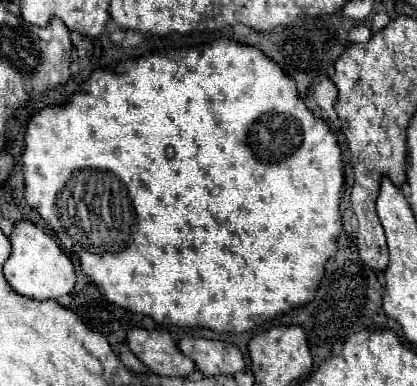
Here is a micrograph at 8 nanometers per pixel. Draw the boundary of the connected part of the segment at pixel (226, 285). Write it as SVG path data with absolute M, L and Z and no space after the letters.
M217 39L217 41L213 41L213 43L209 43L209 45L205 45L205 47L203 47L203 51L201 51L201 53L197 53L197 51L173 51L173 55L165 55L165 53L153 53L153 55L147 55L147 57L139 57L139 59L135 59L135 61L127 61L127 65L125 65L125 71L121 71L121 73L115 73L115 71L109 71L109 69L99 69L99 71L95 71L95 73L93 73L93 75L91 75L91 77L89 77L89 81L87 81L87 83L85 83L85 85L83 85L83 87L81 87L81 89L79 89L79 91L77 91L77 93L75 93L75 95L73 95L73 97L71 97L71 101L69 101L69 103L67 103L67 105L61 105L61 107L45 107L45 109L41 109L41 111L39 111L39 113L37 113L37 115L35 115L35 117L33 117L33 119L31 119L31 121L29 121L29 125L27 125L27 133L25 133L25 151L23 151L23 173L25 173L25 199L27 199L27 203L29 203L29 205L31 205L31 207L33 207L33 209L35 209L35 211L37 211L37 213L39 213L39 215L41 215L41 217L43 217L43 219L45 219L45 223L47 223L47 225L49 225L49 229L51 229L51 231L55 231L55 233L57 233L57 237L59 237L59 241L61 241L61 245L63 245L63 247L65 247L65 249L67 249L67 251L73 251L73 253L75 253L75 255L77 255L77 257L79 257L79 261L81 261L81 269L83 269L83 273L85 273L85 275L87 275L87 277L91 277L91 281L93 281L93 283L95 283L95 285L97 285L97 287L99 287L99 291L101 291L101 295L103 295L103 297L105 297L105 299L107 299L107 301L111 301L111 303L115 303L115 305L119 305L119 307L123 307L123 309L127 309L127 311L133 311L133 313L141 313L141 315L149 315L149 317L153 317L153 319L155 319L155 321L157 321L157 323L159 323L159 325L177 325L177 327L203 327L203 328L200 328L200 329L197 329L197 330L196 330L196 331L195 331L195 335L196 335L196 336L198 336L198 337L203 337L203 338L205 338L205 337L206 337L206 338L209 338L209 339L211 339L211 337L207 337L207 331L211 331L211 333L216 333L216 332L214 332L214 331L217 331L217 333L228 333L228 334L219 334L219 335L236 335L236 334L231 334L231 333L242 333L242 334L239 334L239 335L237 335L237 346L238 346L238 347L239 347L239 349L240 349L240 350L241 350L241 352L242 352L242 353L243 353L243 355L244 355L244 358L245 358L245 361L246 361L246 370L250 370L250 357L249 357L249 352L248 352L248 349L247 349L247 346L248 346L248 342L249 342L249 340L250 340L250 338L251 338L251 335L250 335L250 334L249 334L249 333L243 333L243 331L249 331L249 329L253 329L253 325L257 325L257 323L259 323L259 321L269 321L269 319L271 319L271 317L275 317L275 315L279 315L279 313L281 313L281 315L283 315L283 313L289 313L289 311L291 311L291 309L295 309L295 307L301 307L301 305L305 305L305 303L309 303L309 301L313 301L313 297L315 297L315 293L317 293L317 285L321 285L321 277L323 277L323 275L325 275L325 263L327 263L327 261L329 261L329 259L331 259L331 257L333 257L333 253L337 253L337 239L339 239L339 235L341 235L341 233L343 233L343 223L341 223L341 213L339 213L339 203L341 203L341 197L343 197L343 181L345 181L345 179L343 179L343 161L341 161L341 149L339 149L339 145L337 145L337 139L335 139L335 135L333 135L333 133L331 133L331 129L329 129L329 125L327 125L327 123L325 123L325 121L323 121L323 119L315 119L315 115L313 115L313 113L311 113L311 111L309 111L309 109L307 109L307 107L305 107L305 103L303 103L303 101L301 101L301 99L299 99L299 93L297 93L297 87L295 87L295 81L293 81L293 79L289 79L289 77L287 77L287 75L285 75L285 73L283 73L283 69L281 69L281 67L279 67L279 65L277 65L277 63L275 63L275 61L271 61L271 59L269 59L269 57L265 57L265 55L263 55L263 53L261 53L261 51L259 51L259 49L255 49L255 47L249 47L249 45L243 45L243 43L237 43L237 41L233 41L233 39Z

